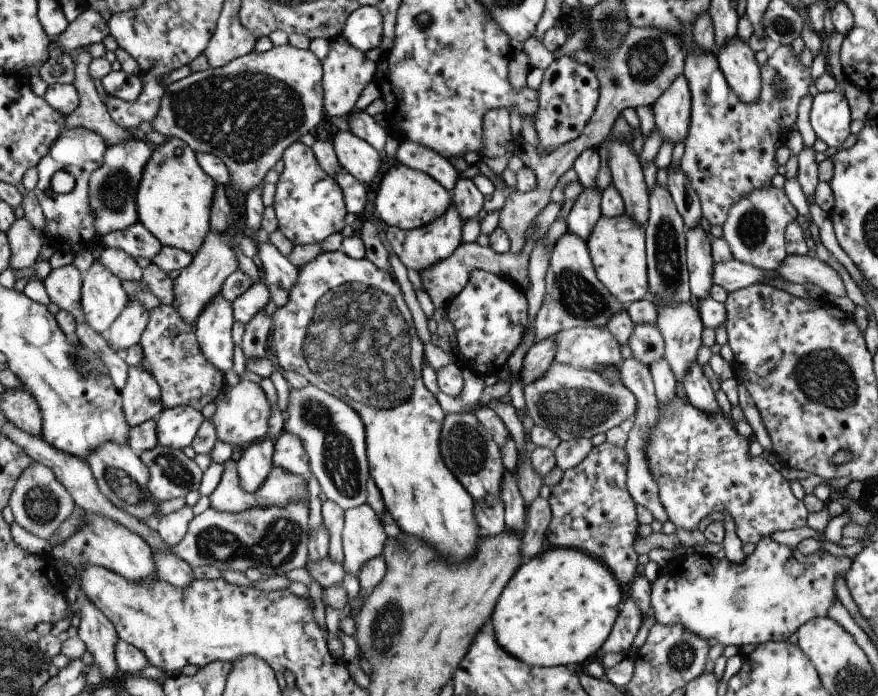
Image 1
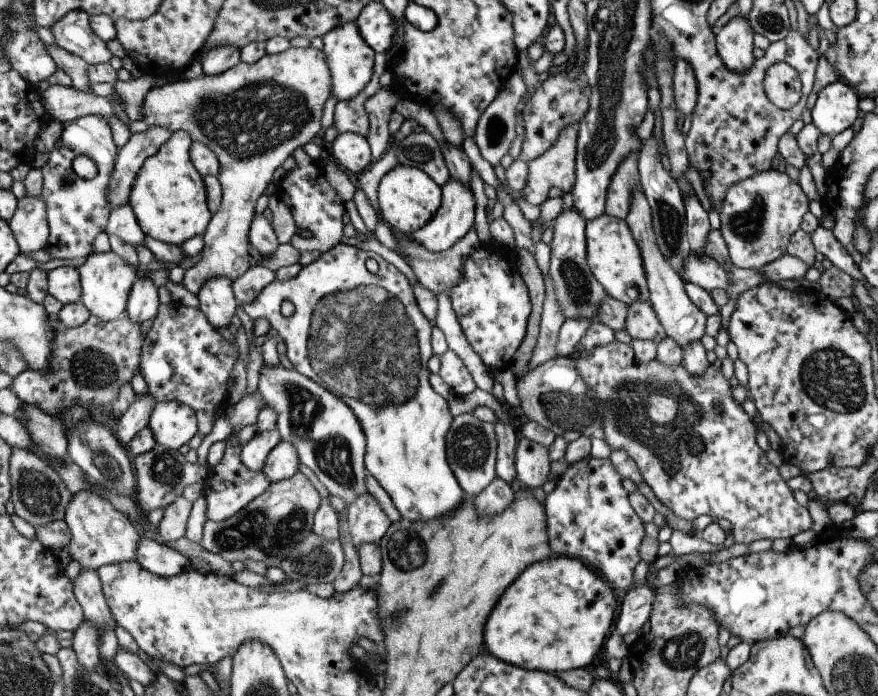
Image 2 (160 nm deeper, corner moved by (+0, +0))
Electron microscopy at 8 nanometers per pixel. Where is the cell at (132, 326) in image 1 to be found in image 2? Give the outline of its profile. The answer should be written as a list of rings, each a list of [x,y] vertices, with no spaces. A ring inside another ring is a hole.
[[[148,277],[138,278],[130,294],[126,314],[139,324],[158,315],[160,306],[160,288]]]

